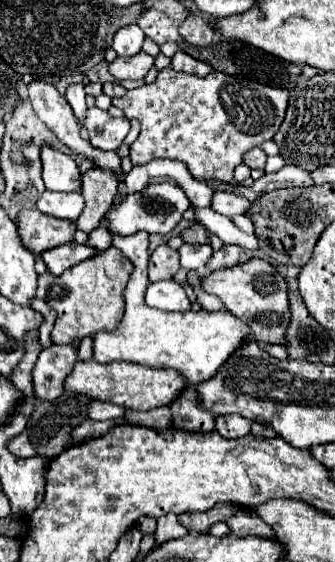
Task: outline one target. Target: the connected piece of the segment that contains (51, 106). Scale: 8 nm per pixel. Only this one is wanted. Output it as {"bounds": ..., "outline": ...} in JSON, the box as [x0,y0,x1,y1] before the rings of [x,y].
{"bounds":[28,80,124,182],"outline":[[[32,80],[32,82],[28,84],[28,98],[30,98],[30,102],[32,102],[36,114],[40,116],[40,120],[42,120],[48,128],[52,128],[52,132],[60,138],[60,142],[62,142],[64,146],[68,146],[68,148],[70,148],[72,152],[76,152],[78,156],[92,160],[94,168],[110,170],[110,172],[114,172],[114,174],[118,176],[120,182],[124,182],[124,172],[122,172],[122,166],[120,166],[120,156],[118,156],[116,152],[104,152],[104,150],[100,150],[100,148],[94,148],[88,140],[82,140],[82,136],[80,136],[80,126],[78,126],[78,122],[76,122],[76,116],[74,116],[70,104],[66,102],[66,98],[64,98],[52,84],[42,82],[42,80]]]}

